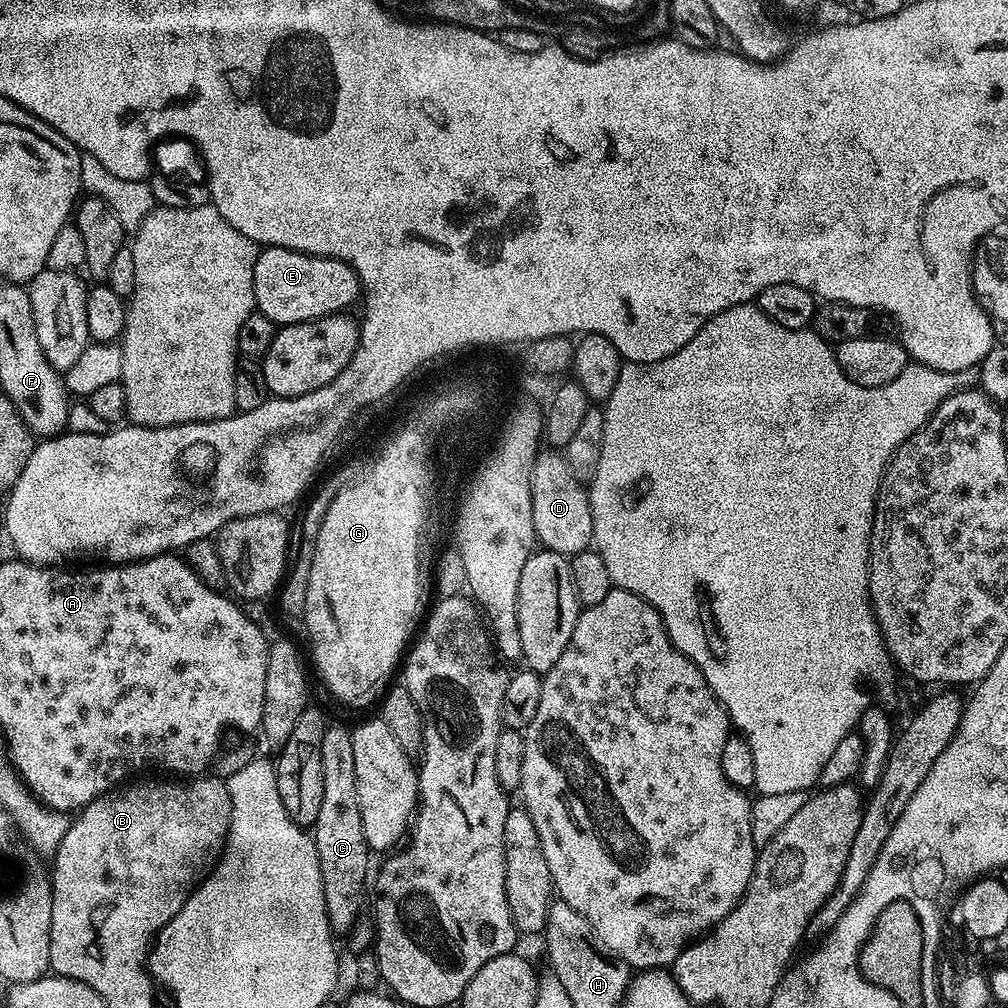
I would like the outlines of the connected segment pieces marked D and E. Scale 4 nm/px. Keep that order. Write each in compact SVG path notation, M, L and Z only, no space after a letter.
M559 453L541 455L532 470L531 494L534 528L539 545L547 551L560 553L569 558L587 551L592 545L593 516L589 508L587 489L576 480L568 468L568 462Z
M265 247L254 266L254 294L258 311L283 326L343 313L361 299L362 289L360 279L346 262L289 248Z

